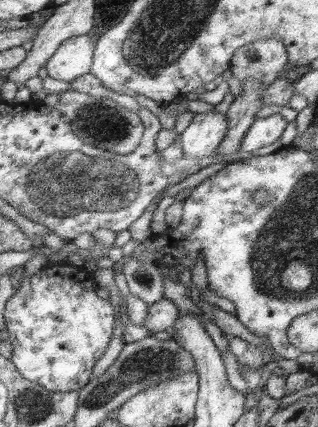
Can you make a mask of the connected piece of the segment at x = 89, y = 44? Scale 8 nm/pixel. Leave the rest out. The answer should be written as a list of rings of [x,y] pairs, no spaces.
[[[89,35],[71,37],[44,65],[49,77],[59,81],[73,81],[88,74],[93,67],[94,45]]]

